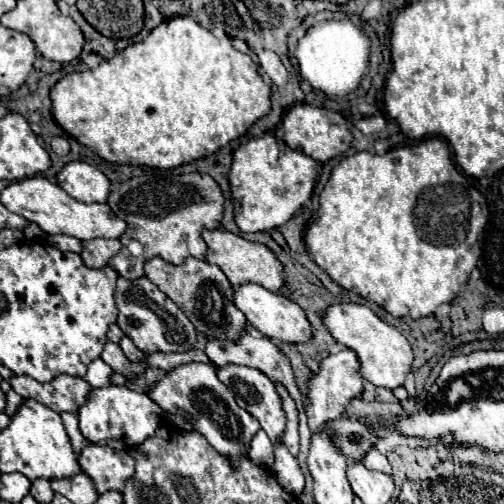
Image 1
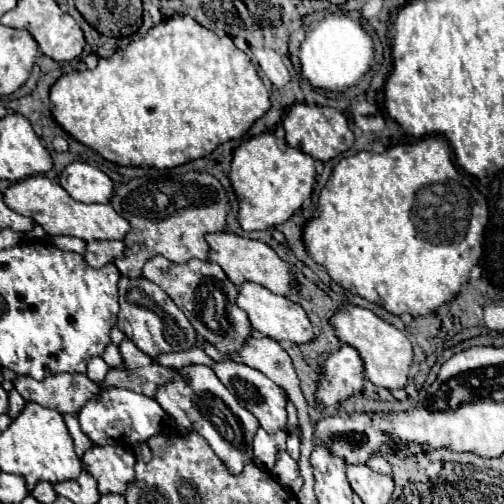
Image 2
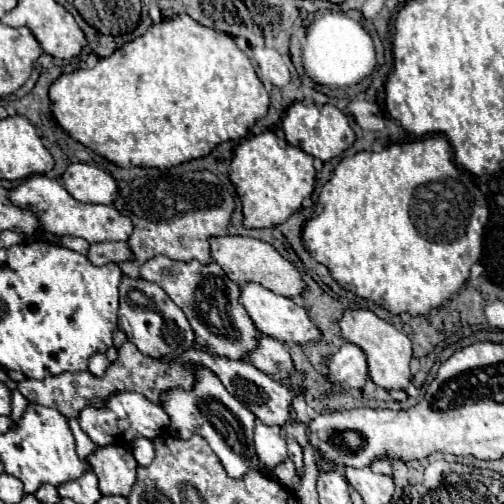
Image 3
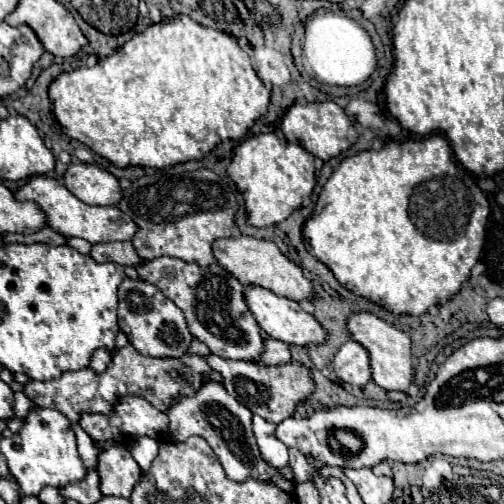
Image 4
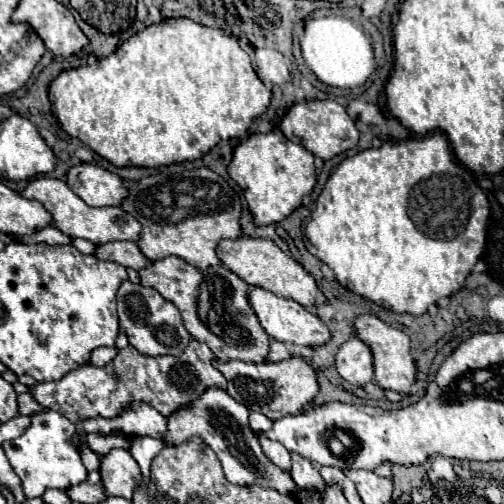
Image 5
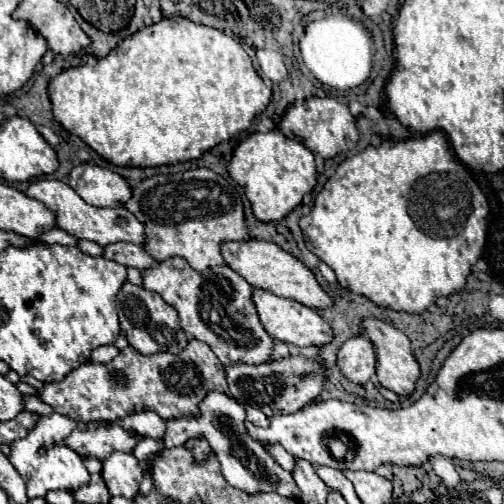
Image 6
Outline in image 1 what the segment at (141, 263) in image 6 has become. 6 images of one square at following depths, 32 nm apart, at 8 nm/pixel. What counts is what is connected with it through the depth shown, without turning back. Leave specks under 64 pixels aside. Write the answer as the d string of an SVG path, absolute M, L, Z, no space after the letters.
M96 238L96 240L84 242L84 248L82 248L82 254L80 256L82 256L84 264L88 264L88 268L102 268L120 250L122 250L122 242L120 240Z

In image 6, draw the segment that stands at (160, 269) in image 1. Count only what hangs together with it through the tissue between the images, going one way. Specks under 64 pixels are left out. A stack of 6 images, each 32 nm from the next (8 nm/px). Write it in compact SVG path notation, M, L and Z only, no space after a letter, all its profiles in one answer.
M170 258L170 260L160 262L160 266L156 266L156 268L144 270L144 284L142 286L150 292L160 294L164 298L164 302L170 304L178 312L180 328L186 332L186 336L206 342L224 366L264 364L264 362L272 360L274 340L264 330L264 326L258 318L258 312L256 312L254 302L252 302L252 286L240 274L236 274L232 268L216 266L216 268L204 270L204 272L196 272L184 258Z

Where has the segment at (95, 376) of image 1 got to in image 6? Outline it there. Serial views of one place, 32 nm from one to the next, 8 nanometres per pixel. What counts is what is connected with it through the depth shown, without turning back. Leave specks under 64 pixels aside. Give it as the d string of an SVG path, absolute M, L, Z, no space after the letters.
M100 346L96 348L96 352L92 352L92 362L100 362L106 364L108 360L118 356L118 348L116 346Z

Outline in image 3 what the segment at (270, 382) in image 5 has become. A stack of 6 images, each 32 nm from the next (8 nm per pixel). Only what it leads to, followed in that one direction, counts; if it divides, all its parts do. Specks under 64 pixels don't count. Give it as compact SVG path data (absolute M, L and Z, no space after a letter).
M188 350L184 356L166 356L164 360L174 360L174 362L188 362L188 360L196 360L200 358L202 364L206 368L210 368L218 378L220 382L224 384L224 388L236 396L240 400L240 404L244 404L254 416L258 416L264 424L268 426L280 426L284 424L284 420L290 418L290 406L292 406L292 398L296 396L296 392L292 392L286 384L282 382L276 382L274 378L270 378L270 374L258 370L256 366L252 366L250 362L246 360L228 360L228 358L220 358L220 356L214 356L214 354L196 354L196 350Z

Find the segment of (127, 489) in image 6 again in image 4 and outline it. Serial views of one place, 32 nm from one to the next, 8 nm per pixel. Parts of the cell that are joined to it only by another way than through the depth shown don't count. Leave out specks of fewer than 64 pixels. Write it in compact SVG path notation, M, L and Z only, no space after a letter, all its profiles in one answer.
M114 446L98 454L98 474L104 496L130 498L134 486L140 482L142 470L128 448Z

